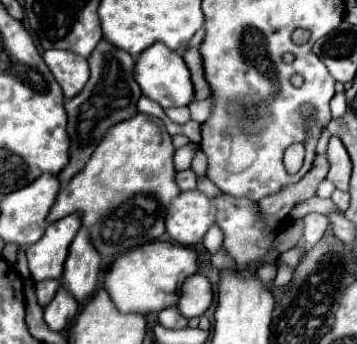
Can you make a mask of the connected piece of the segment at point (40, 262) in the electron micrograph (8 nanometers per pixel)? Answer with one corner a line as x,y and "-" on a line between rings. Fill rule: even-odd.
71,214
67,218
57,220
55,224
49,224
43,238
27,248
29,270
35,282
61,278
67,248
73,242
79,228
81,228
79,214

